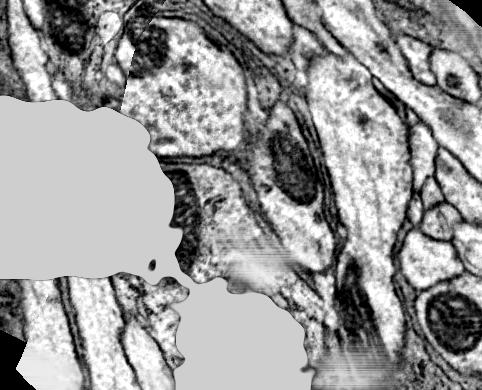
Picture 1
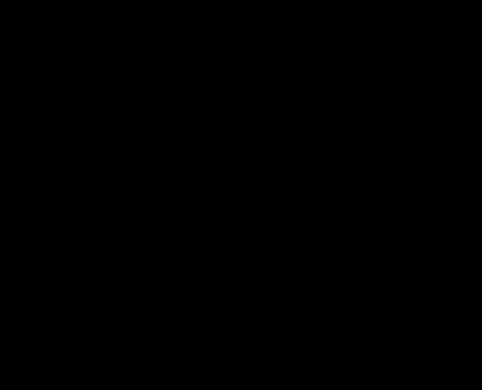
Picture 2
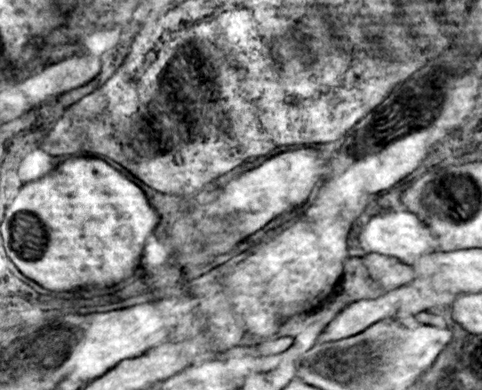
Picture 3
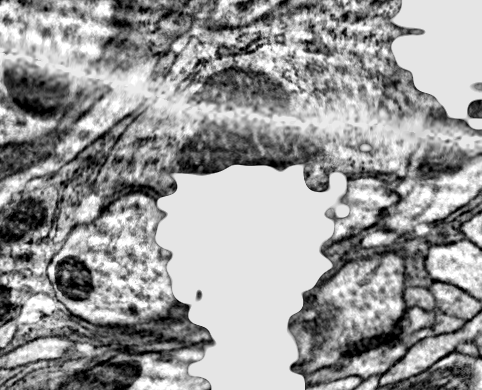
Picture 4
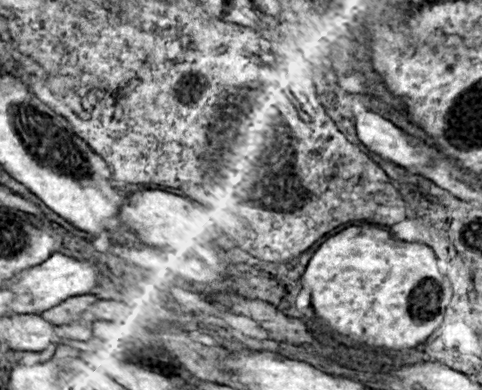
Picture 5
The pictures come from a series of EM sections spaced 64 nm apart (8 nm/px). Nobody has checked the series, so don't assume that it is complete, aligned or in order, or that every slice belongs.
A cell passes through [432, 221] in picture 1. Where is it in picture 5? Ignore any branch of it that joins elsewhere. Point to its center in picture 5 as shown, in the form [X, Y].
[65, 311]

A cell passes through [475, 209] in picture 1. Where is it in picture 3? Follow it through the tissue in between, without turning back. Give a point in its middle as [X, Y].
[415, 297]

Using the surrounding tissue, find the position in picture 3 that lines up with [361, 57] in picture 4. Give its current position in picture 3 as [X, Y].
[333, 24]

